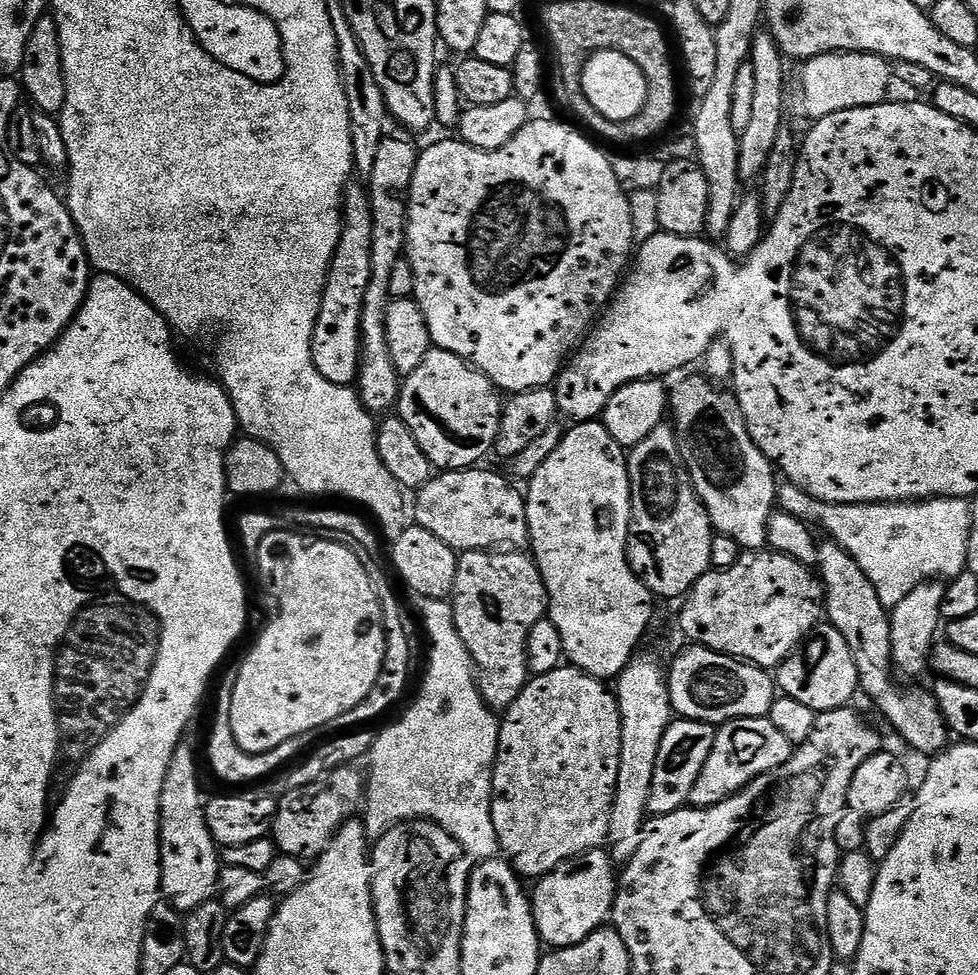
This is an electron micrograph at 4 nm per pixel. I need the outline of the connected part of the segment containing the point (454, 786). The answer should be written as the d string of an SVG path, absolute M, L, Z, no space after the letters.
M421 599L420 603L420 616L424 619L424 628L428 631L428 640L432 643L432 653L428 656L428 673L424 676L424 685L420 688L420 693L416 696L416 701L413 702L412 705L409 706L408 709L404 712L404 717L401 718L397 724L392 724L388 729L383 733L382 731L377 735L376 741L372 743L372 750L368 753L366 760L367 763L372 763L369 766L368 772L366 768L366 803L362 808L362 819L364 822L364 829L368 831L368 839L369 841L375 842L380 839L380 835L383 834L386 830L390 830L396 824L401 824L403 820L433 820L435 824L438 826L442 826L442 830L446 830L450 833L450 835L455 838L456 841L462 846L462 850L464 853L468 855L469 860L473 862L479 862L481 860L491 860L493 857L500 852L500 843L498 842L498 838L496 837L496 831L494 830L494 818L492 817L492 767L496 765L496 751L498 750L498 746L500 745L500 720L498 719L497 713L493 711L493 709L489 708L488 703L482 698L482 694L480 693L480 689L476 683L476 670L472 662L472 656L466 650L466 646L462 642L462 634L458 634L458 626L454 622L454 614L452 613L452 605L448 600L426 600Z

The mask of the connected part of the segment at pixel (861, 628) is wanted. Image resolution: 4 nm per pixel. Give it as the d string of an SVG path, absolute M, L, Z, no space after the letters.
M828 538L816 549L816 564L818 565L818 579L824 589L824 607L826 609L827 623L833 624L846 638L846 646L850 646L850 655L854 658L854 666L858 666L860 675L861 693L865 692L870 699L876 703L878 711L884 715L884 720L913 748L916 752L921 752L925 758L931 758L944 751L950 744L950 733L948 723L938 706L935 695L924 688L903 688L899 684L901 681L894 675L894 665L892 662L892 643L890 642L890 612L885 608L882 598L878 598L878 590L866 574L862 574L862 566L850 558L850 554L841 544Z

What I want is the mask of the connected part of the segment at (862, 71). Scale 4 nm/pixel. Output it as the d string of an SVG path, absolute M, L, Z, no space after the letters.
M866 52L816 56L807 61L803 68L804 77L800 84L804 87L804 108L812 115L813 121L838 114L842 110L885 103L888 83L894 80L889 61L883 56L870 56Z

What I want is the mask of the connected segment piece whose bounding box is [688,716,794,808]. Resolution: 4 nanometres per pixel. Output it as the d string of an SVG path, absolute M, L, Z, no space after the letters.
M765 717L730 720L719 725L714 750L698 774L698 782L690 790L688 804L694 808L709 808L735 792L741 792L754 778L782 766L791 756L794 746Z

